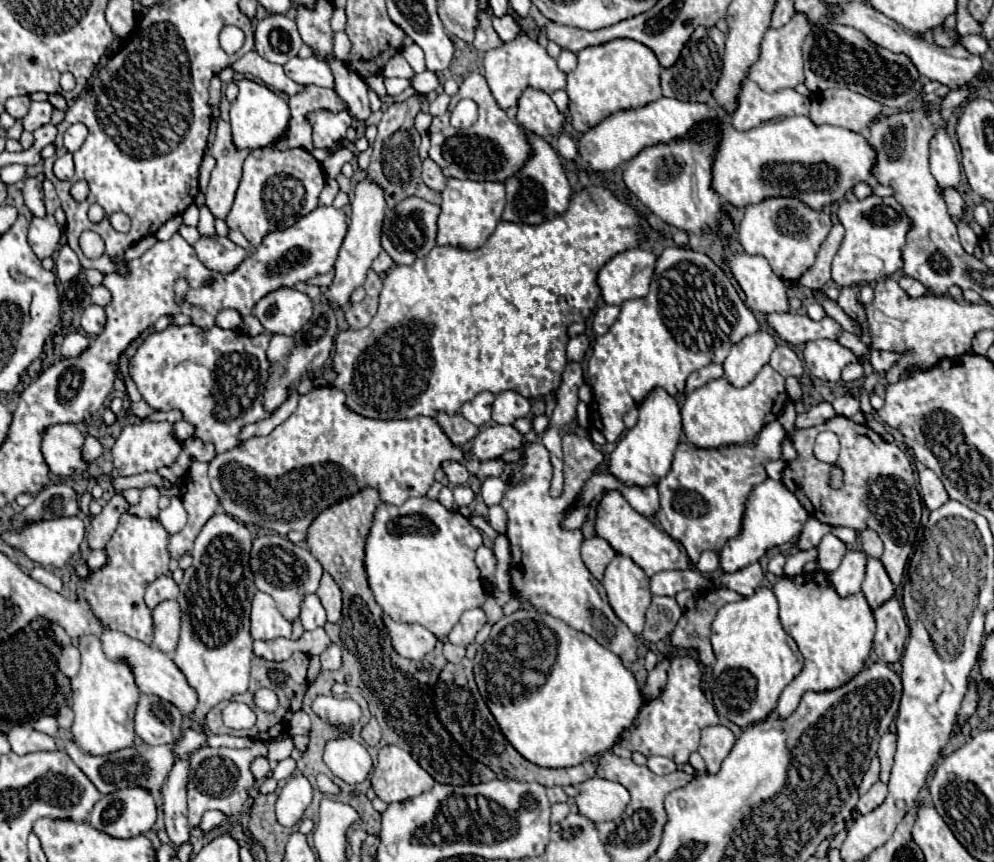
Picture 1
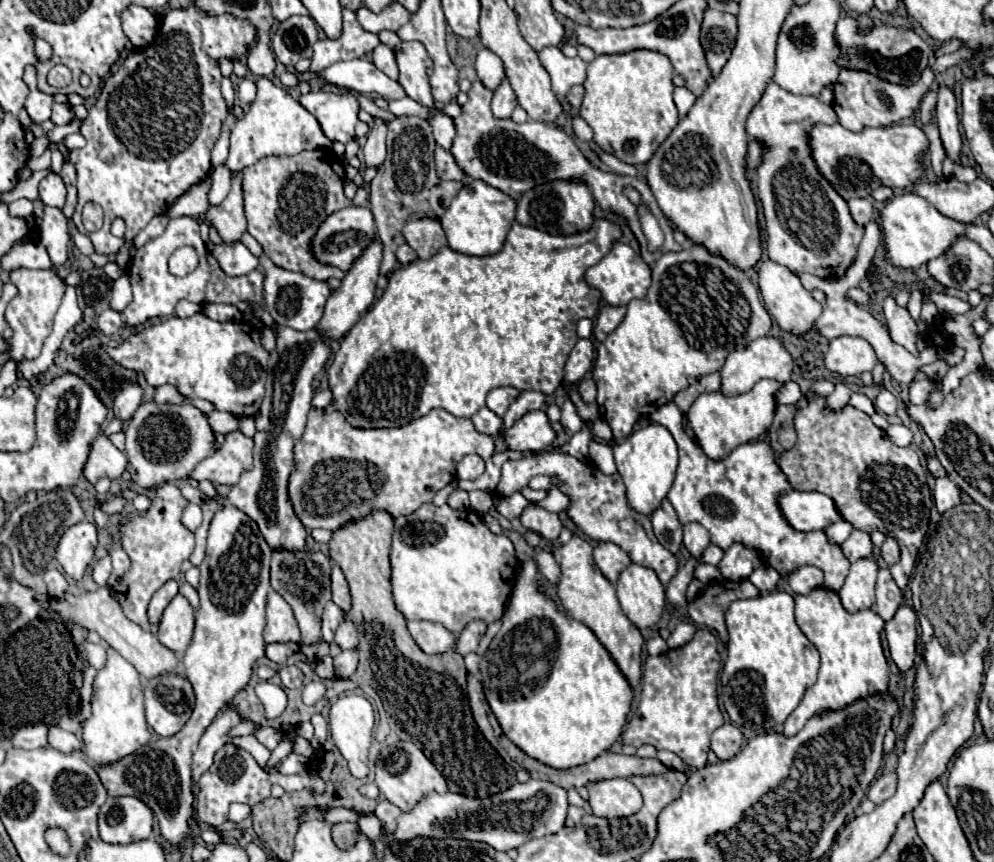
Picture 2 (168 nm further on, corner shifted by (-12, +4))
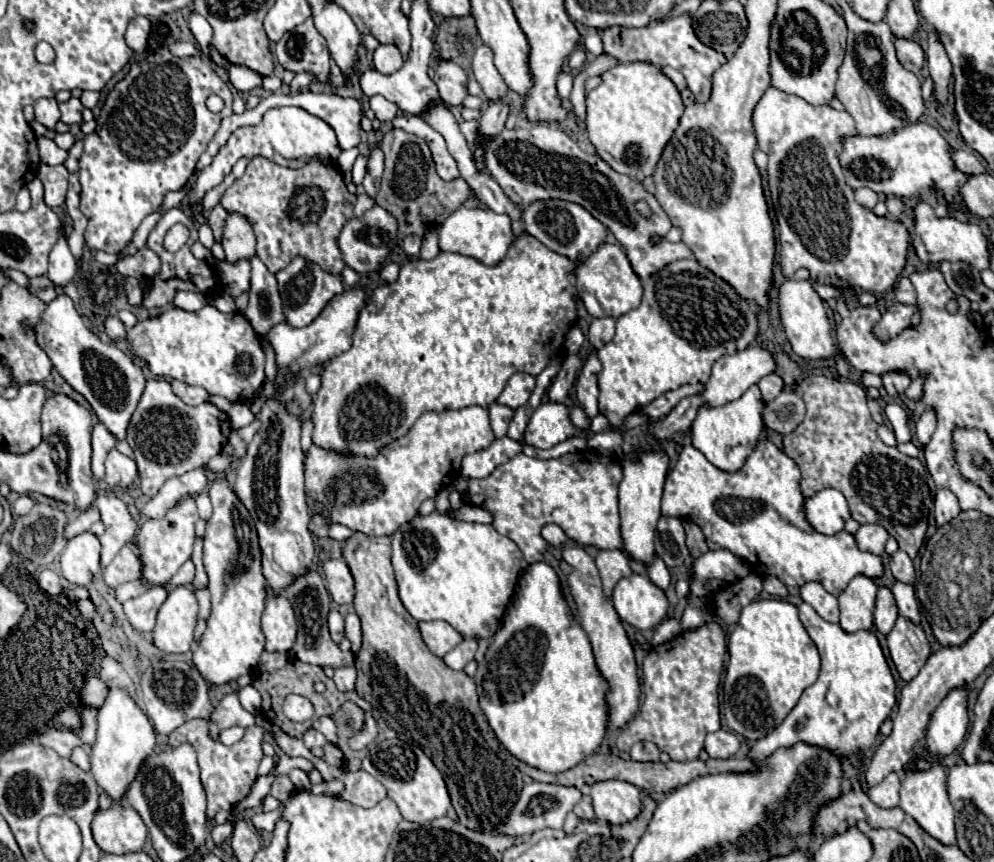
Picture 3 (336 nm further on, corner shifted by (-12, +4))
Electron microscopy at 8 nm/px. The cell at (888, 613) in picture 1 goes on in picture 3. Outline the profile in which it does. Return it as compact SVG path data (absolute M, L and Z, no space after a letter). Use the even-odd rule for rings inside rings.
M898 618L892 632L886 636L890 658L902 680L910 682L930 656L930 642L924 630L906 618Z

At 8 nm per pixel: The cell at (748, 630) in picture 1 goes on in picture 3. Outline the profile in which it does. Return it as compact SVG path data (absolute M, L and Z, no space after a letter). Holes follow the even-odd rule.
M786 600L750 602L728 638L728 654L724 718L728 728L746 740L760 740L770 734L820 672L818 650L798 618L798 608Z

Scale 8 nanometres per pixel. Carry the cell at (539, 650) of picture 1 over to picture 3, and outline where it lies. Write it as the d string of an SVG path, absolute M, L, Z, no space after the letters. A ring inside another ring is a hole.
M536 562L522 574L506 614L508 618L504 616L502 628L488 646L486 666L478 666L474 676L480 708L500 744L514 758L544 772L570 770L592 756L606 734L606 680L596 668L590 640L562 596L556 570L546 562Z

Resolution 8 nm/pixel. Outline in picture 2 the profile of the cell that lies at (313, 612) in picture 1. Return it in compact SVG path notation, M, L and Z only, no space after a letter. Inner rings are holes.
M328 602L324 606L324 612L322 612L322 638L326 642L332 642L334 638L334 630L338 628L338 624L344 620L344 612L334 604L334 602Z

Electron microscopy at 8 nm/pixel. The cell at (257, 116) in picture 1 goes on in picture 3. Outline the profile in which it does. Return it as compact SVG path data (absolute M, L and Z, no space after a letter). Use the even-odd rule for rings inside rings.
M286 106L286 108L272 108L264 114L262 122L258 126L250 126L250 128L238 128L232 132L232 136L228 138L228 142L218 150L218 154L214 156L212 164L208 168L204 168L198 174L196 180L196 188L190 190L188 194L188 202L196 204L202 202L204 194L208 190L212 190L214 186L218 186L230 172L232 166L236 164L238 158L242 156L264 156L280 166L290 166L290 162L304 162L304 160L314 160L318 158L320 162L328 162L328 164L336 164L338 156L340 156L340 146L336 142L336 134L334 130L320 118L308 114L306 110L300 110L296 106Z

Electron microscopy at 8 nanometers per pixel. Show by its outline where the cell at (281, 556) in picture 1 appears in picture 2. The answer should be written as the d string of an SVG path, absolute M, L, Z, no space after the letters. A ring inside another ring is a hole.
M272 550L270 586L292 606L304 644L314 644L322 638L320 614L324 604L330 600L330 570L332 562L320 550Z

